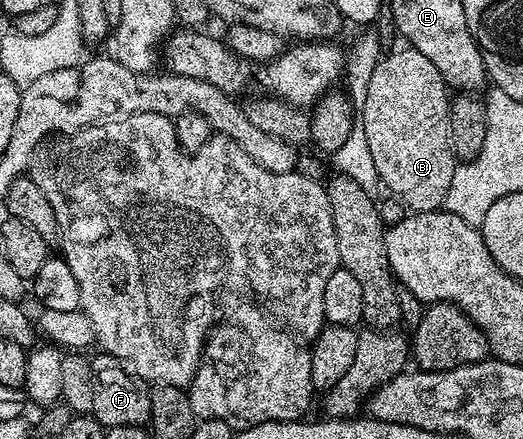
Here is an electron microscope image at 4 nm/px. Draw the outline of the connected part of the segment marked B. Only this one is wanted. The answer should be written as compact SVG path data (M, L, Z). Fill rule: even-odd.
M411 48L385 53L374 68L367 89L366 104L358 110L358 120L365 125L367 145L374 160L379 181L393 190L395 197L409 211L439 210L444 205L450 182L458 165L452 152L448 103L450 87L442 80L438 68L422 56L422 52Z

